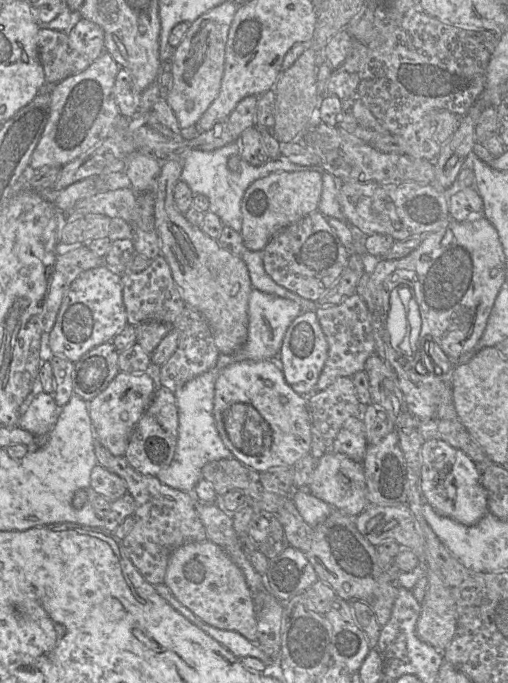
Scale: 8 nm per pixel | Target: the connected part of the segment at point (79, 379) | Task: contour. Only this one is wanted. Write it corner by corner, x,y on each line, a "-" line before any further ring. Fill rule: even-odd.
113,341
85,353
74,363
73,393
89,403
104,391
120,372
119,353

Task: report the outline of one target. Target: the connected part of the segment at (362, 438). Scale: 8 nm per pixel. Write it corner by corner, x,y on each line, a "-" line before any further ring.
362,417
347,420
328,450
342,453
356,462
363,463
368,443

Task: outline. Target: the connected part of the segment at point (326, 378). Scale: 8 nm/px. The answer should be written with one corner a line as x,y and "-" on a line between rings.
356,293
340,304
317,307
315,312
328,342
328,356
314,391
319,392
339,377
351,378
363,371
366,360
375,354
375,339
367,305

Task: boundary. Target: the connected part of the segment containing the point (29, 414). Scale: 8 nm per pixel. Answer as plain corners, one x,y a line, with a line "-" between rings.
40,392
20,416
18,426
35,437
45,437
55,425
60,409
52,394

